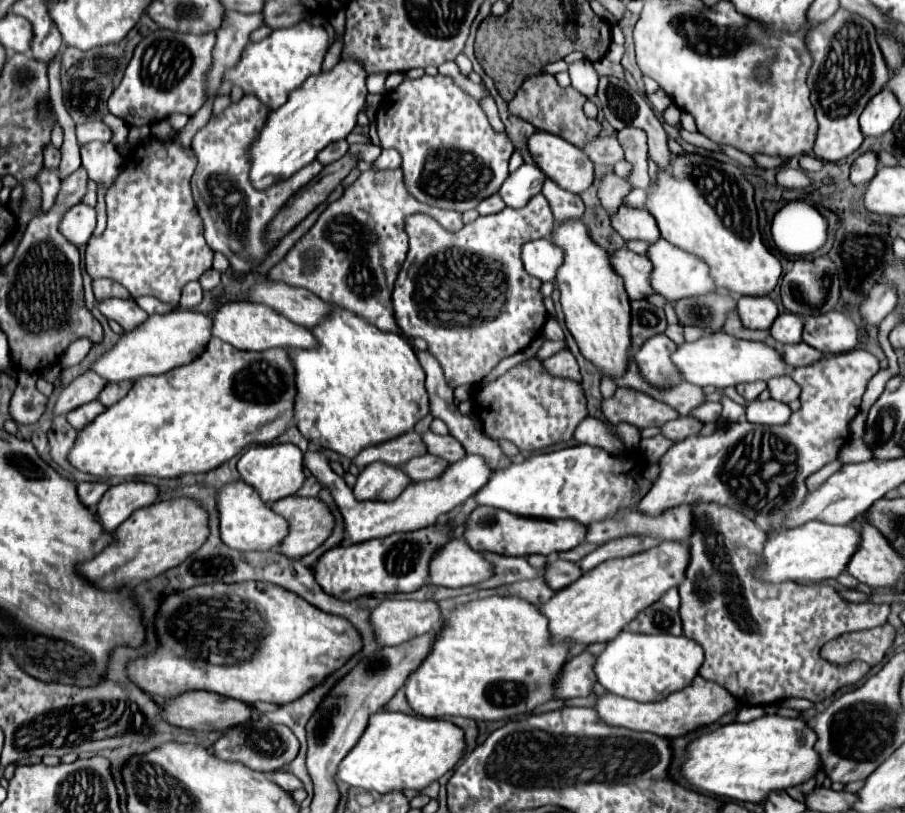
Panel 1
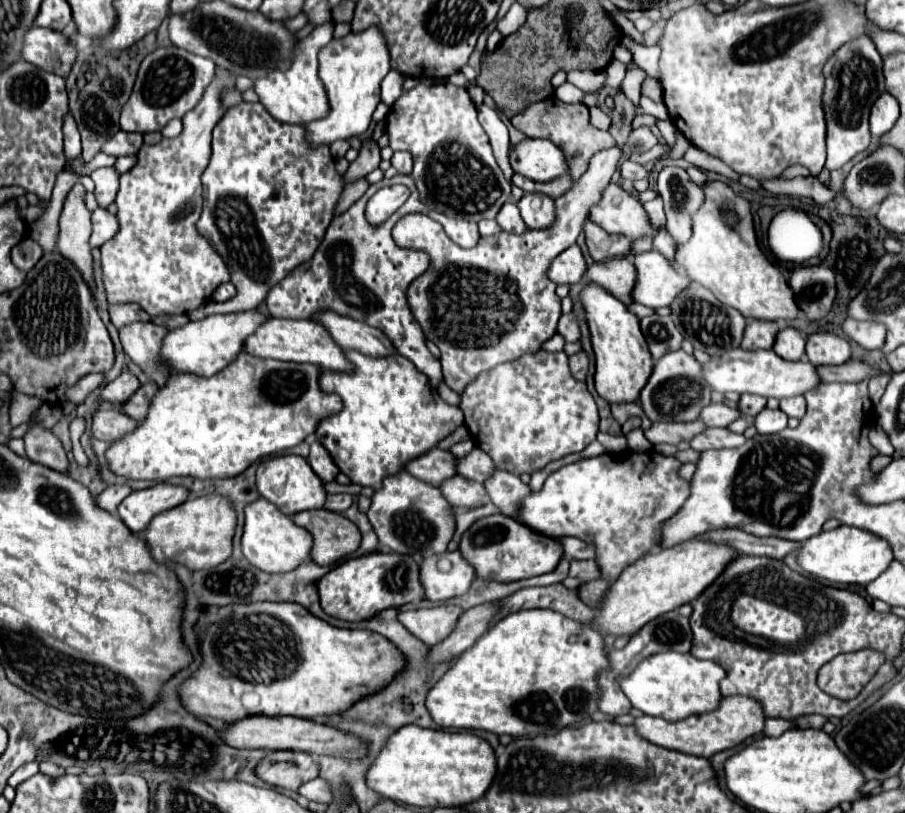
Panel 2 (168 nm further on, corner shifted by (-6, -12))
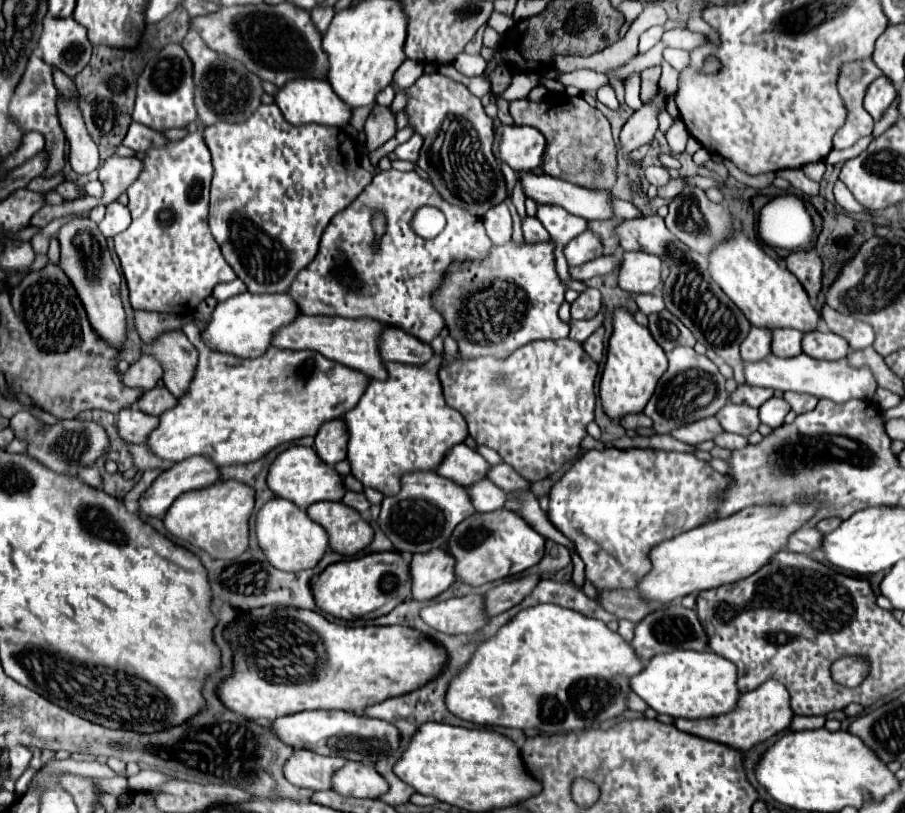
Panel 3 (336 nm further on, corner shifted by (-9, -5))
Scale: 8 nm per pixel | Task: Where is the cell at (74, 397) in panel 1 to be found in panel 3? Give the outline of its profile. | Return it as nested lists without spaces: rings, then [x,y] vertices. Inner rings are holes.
[[[144,354],[136,364],[130,366],[128,372],[122,374],[122,378],[124,378],[126,386],[150,390],[162,378],[160,362],[156,362],[156,358],[152,358],[152,354]]]

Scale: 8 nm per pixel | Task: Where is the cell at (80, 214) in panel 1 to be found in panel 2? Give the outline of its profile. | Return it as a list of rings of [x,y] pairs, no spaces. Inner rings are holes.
[[[95,209],[91,213],[91,225],[93,225],[93,233],[89,237],[89,245],[91,247],[101,247],[105,241],[109,241],[117,229],[119,229],[119,223],[115,219],[115,215],[107,213],[105,209]]]

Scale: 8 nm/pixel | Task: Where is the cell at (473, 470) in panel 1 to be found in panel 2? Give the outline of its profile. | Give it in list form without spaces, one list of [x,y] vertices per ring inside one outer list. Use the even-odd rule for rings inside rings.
[[[317,441],[311,445],[309,465],[311,465],[311,469],[315,471],[315,475],[317,475],[321,481],[325,481],[325,483],[335,481],[335,477],[337,477],[337,473],[339,473],[337,465],[335,465],[333,459],[329,457],[329,453],[327,453],[327,451],[321,447],[321,443],[317,443]]]

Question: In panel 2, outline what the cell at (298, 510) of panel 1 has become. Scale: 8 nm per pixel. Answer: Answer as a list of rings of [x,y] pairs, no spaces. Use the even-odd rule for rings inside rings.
[[[327,509],[301,511],[293,515],[293,523],[313,535],[311,561],[317,565],[331,565],[351,555],[361,541],[359,529],[349,519]]]

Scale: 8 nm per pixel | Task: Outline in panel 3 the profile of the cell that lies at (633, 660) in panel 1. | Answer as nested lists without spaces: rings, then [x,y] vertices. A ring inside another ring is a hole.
[[[674,650],[670,654],[658,654],[654,656],[646,668],[632,676],[632,688],[634,692],[658,714],[670,714],[674,718],[714,718],[726,712],[732,712],[736,708],[736,702],[740,698],[738,686],[736,686],[736,666],[728,662],[726,658],[720,658],[714,652],[692,652],[692,650]]]

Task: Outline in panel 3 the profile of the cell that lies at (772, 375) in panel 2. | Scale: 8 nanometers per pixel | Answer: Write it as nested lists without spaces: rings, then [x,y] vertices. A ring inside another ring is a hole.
[[[770,354],[766,360],[760,362],[744,362],[744,376],[750,386],[764,386],[772,390],[782,390],[782,392],[800,392],[800,394],[812,394],[816,398],[828,398],[834,400],[836,404],[844,404],[852,398],[866,398],[872,400],[878,382],[868,370],[868,366],[854,368],[848,366],[848,358],[828,362],[828,360],[814,360],[806,354],[794,356],[794,358],[778,358]]]

